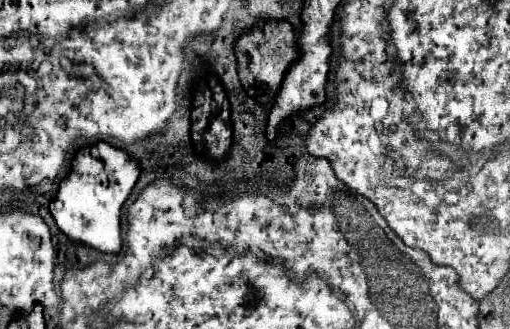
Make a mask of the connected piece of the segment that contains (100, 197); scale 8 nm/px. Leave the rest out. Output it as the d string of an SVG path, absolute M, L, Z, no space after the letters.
M79 150L71 160L71 172L61 180L57 194L49 204L61 232L65 232L71 240L79 240L109 254L117 254L121 250L121 206L139 176L139 164L135 164L127 152L119 150L115 154L121 154L121 158L109 156L107 162L103 162L101 158L93 158L89 150Z

